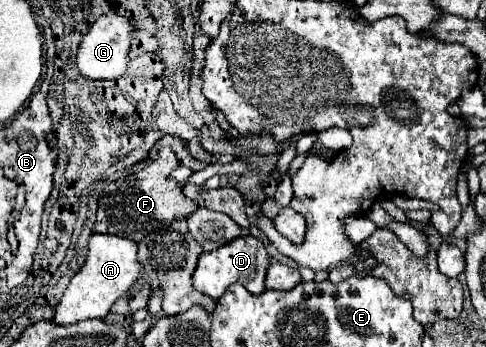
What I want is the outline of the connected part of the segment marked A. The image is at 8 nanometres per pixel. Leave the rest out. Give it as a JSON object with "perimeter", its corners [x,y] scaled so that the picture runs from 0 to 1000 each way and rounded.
{"perimeter":[[[191,671],[183,695],[183,741],[163,787],[146,804],[138,839],[130,844],[109,931],[117,937],[150,937],[175,919],[212,919],[228,879],[253,856],[265,827],[286,810],[294,793],[294,764],[282,752],[282,700],[274,689]]]}

